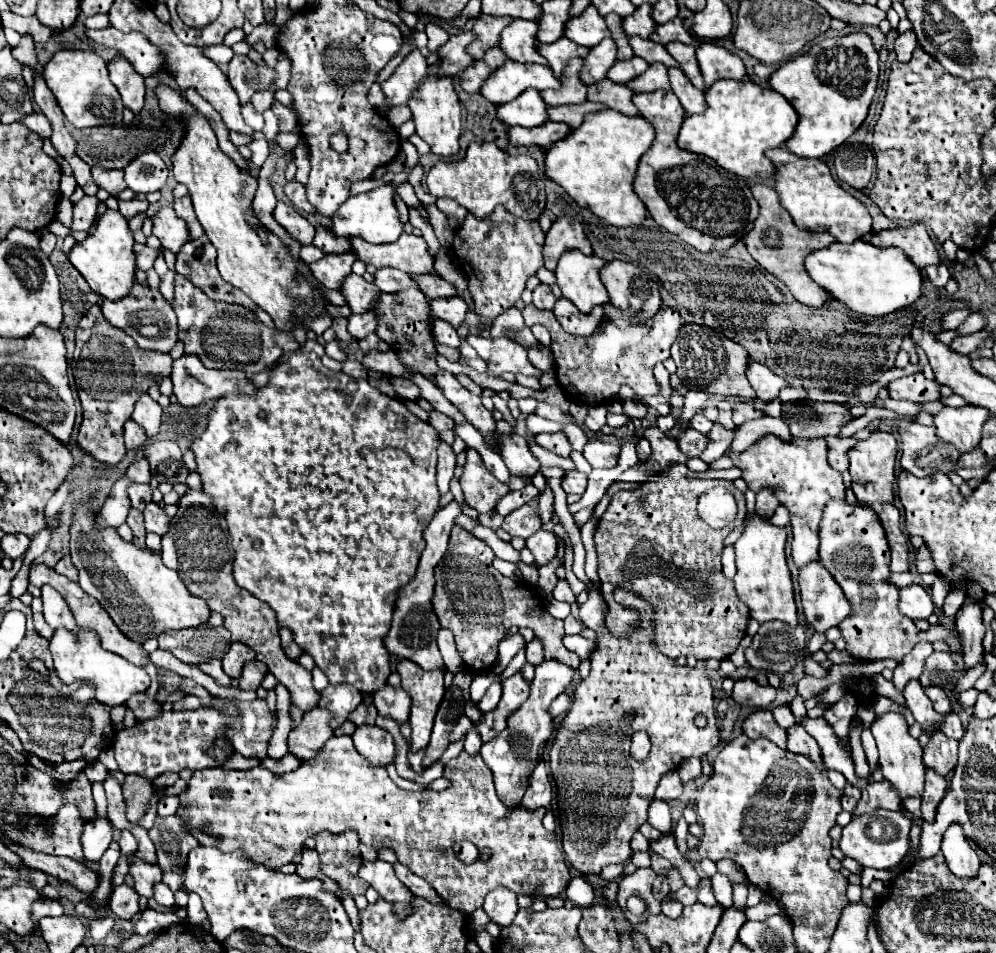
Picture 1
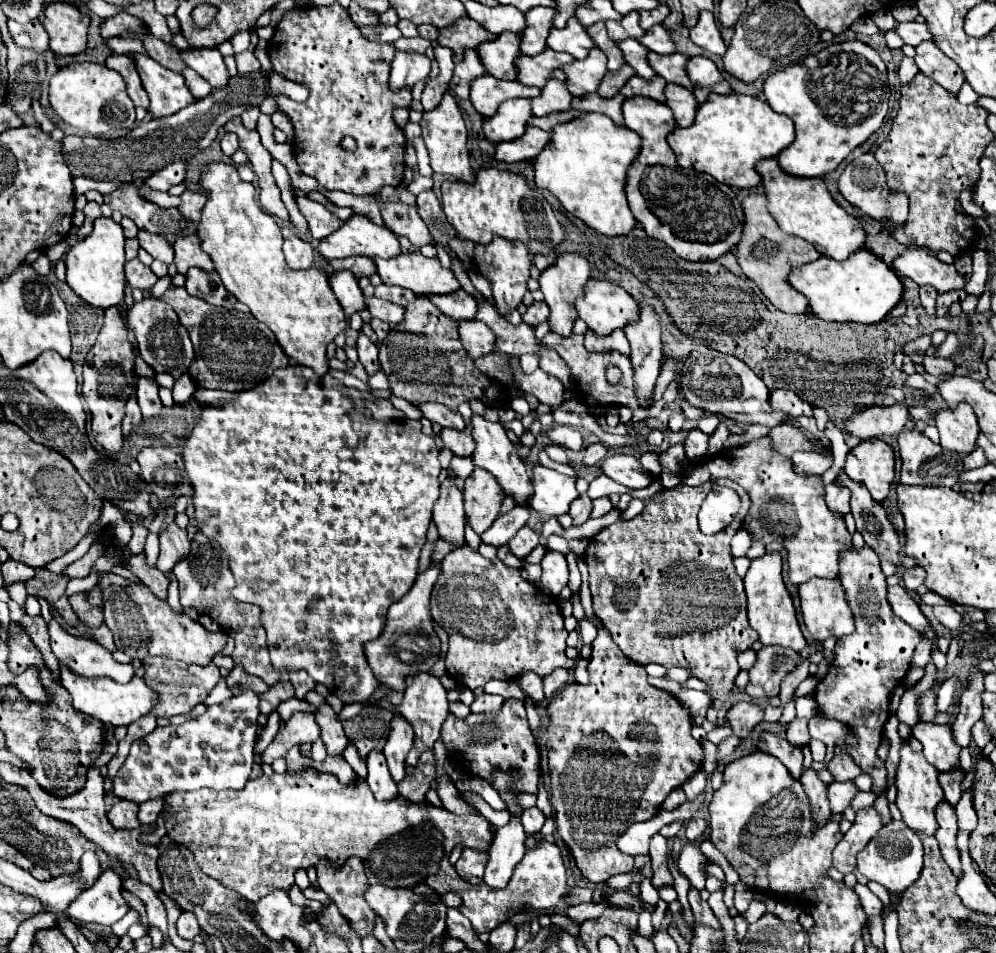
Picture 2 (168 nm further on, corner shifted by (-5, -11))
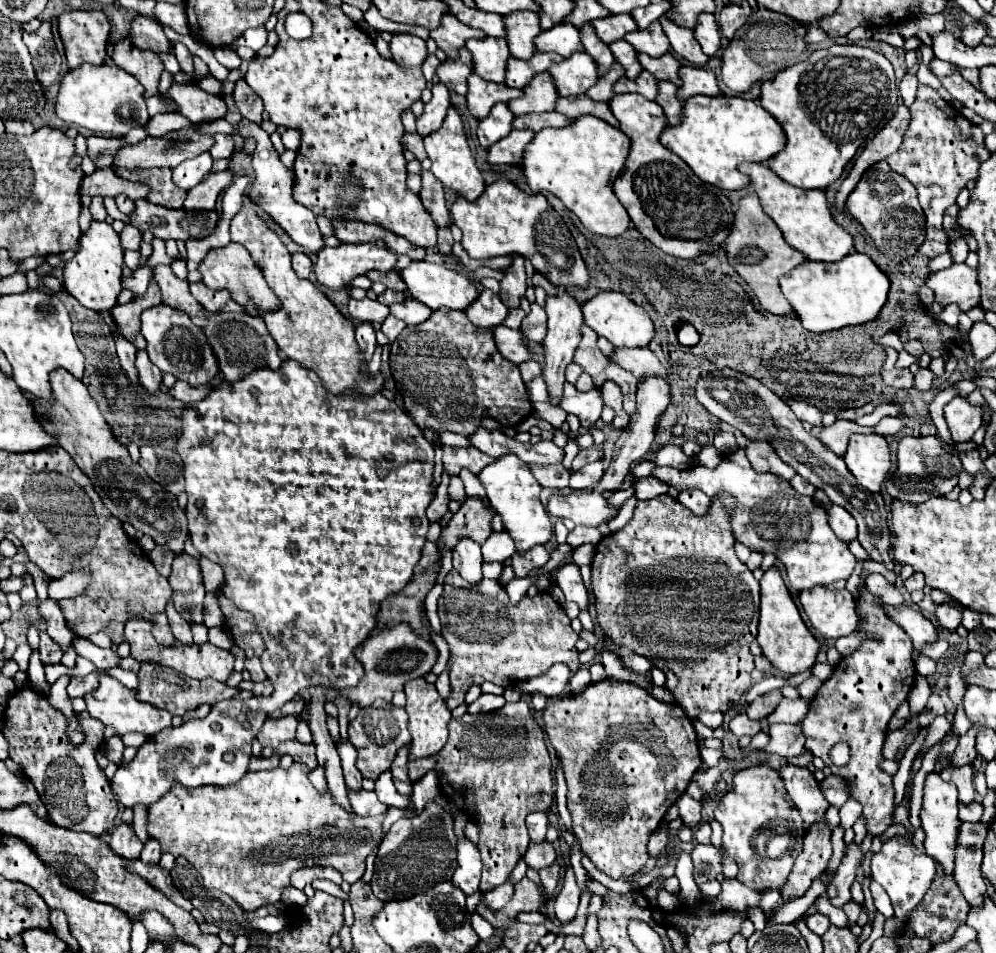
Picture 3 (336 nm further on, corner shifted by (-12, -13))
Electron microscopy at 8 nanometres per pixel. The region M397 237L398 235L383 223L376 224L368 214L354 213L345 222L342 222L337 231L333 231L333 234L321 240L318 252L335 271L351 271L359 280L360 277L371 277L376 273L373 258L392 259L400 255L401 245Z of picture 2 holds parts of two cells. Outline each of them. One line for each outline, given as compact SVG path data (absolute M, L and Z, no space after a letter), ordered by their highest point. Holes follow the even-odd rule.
M354 213L345 222L342 222L337 231L333 231L333 234L329 234L321 240L318 252L327 262L330 259L345 259L357 255L392 259L401 253L401 245L399 245L397 237L398 235L389 230L383 223L376 224L368 214Z
M357 255L345 259L330 259L329 265L335 270L348 270L355 275L356 279L360 277L371 277L376 273L373 258Z

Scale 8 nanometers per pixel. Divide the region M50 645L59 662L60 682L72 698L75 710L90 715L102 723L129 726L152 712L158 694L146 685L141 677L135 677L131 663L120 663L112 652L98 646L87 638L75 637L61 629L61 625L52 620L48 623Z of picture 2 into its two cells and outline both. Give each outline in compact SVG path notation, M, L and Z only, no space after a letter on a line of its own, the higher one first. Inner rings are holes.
M54 620L48 623L48 633L51 649L58 661L68 664L79 675L92 678L105 676L122 684L133 679L135 669L131 663L120 663L112 652L94 641L70 635Z
M59 662L60 682L72 698L72 705L75 710L90 715L102 723L118 726L129 726L152 712L154 704L157 702L158 694L146 685L141 677L133 677L128 683L116 683L109 677L85 677L79 675L72 668L63 662Z

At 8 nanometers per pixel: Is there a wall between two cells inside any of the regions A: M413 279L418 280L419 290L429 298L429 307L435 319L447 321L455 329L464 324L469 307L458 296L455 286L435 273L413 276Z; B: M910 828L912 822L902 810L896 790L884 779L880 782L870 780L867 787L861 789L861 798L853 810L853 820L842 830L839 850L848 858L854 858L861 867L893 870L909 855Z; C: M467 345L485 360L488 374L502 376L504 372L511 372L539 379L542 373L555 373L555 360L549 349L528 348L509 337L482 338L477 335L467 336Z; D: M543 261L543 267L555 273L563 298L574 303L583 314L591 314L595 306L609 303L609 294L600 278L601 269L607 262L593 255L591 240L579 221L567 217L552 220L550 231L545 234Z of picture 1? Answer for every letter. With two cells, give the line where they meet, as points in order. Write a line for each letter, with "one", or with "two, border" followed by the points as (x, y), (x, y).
A: two, border (457, 296), (438, 297), (429, 301)
B: two, border (901, 810), (877, 808), (872, 812), (865, 812), (853, 817)
C: two, border (526, 347), (525, 350), (529, 360), (543, 372)
D: two, border (592, 255), (585, 255), (577, 249), (567, 249), (558, 258), (555, 272)

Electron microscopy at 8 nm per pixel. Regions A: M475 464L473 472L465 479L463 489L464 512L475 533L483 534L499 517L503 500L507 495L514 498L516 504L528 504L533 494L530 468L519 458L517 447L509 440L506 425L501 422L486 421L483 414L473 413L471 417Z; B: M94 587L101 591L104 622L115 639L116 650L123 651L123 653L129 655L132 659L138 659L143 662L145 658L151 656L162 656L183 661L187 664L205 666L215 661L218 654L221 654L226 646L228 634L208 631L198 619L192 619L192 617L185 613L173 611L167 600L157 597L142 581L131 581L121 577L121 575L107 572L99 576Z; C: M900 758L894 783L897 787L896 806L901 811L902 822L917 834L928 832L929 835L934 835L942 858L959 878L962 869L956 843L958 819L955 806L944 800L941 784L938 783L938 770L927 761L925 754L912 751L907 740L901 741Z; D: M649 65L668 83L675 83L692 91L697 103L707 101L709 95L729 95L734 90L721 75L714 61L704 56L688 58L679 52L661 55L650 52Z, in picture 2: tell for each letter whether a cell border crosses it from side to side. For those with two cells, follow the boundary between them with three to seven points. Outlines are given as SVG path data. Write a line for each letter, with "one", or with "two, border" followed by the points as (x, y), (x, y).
A: two, border (476, 466), (488, 470), (507, 494)
B: one
C: two, border (943, 800), (934, 809), (937, 824), (933, 831), (934, 834)
D: two, border (689, 58), (685, 69), (693, 91)

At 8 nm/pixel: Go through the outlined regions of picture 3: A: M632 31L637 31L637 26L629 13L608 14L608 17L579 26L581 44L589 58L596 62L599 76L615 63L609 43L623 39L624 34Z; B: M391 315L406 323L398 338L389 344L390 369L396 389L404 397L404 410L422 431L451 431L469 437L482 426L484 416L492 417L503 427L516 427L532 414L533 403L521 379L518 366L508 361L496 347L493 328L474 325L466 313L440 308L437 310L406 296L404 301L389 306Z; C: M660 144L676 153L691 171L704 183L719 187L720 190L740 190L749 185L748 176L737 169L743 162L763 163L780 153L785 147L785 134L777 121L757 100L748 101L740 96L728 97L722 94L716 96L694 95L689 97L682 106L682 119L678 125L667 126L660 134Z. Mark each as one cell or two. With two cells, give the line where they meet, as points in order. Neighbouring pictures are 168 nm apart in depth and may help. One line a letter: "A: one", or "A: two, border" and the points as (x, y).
A: two, border (588, 24), (593, 29), (597, 38), (608, 45)
B: two, border (433, 310), (425, 320), (406, 326)
C: one

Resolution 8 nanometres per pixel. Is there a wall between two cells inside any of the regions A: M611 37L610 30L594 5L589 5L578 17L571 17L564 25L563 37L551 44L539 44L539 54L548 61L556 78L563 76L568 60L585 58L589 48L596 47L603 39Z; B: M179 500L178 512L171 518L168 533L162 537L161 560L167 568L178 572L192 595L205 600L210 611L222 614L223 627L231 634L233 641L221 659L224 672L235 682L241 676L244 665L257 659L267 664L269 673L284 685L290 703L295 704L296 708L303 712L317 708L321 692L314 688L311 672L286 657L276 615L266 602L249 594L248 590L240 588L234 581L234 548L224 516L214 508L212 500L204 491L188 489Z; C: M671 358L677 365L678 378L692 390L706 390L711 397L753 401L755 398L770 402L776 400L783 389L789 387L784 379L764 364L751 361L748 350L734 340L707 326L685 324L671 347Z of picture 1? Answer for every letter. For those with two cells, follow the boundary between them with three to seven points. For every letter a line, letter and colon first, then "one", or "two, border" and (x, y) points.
A: two, border (563, 37), (565, 36), (588, 49)
B: two, border (233, 642), (239, 641), (247, 645), (255, 653), (256, 658)
C: two, border (750, 360), (745, 370), (745, 375), (757, 396)

